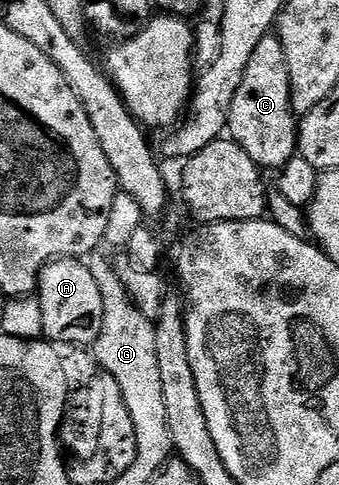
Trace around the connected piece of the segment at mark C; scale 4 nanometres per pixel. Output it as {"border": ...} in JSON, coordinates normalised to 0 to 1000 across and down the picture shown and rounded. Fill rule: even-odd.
{"border":[[[791,72],[758,89],[758,105],[746,105],[735,138],[723,138],[723,163],[711,163],[699,196],[687,196],[667,264],[678,289],[699,293],[767,351],[820,353],[853,326],[873,322],[876,241],[858,223],[853,138],[820,74]]]}

